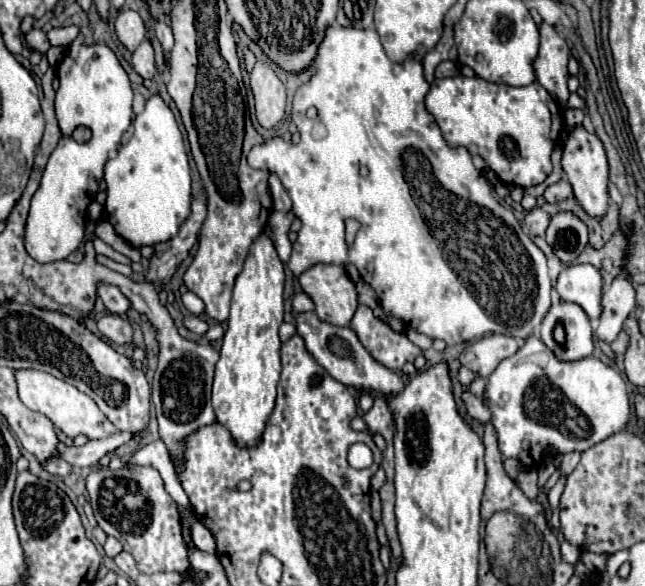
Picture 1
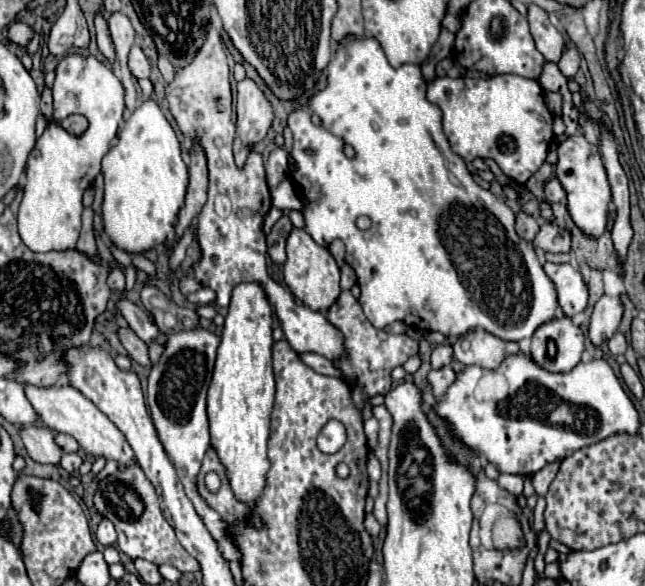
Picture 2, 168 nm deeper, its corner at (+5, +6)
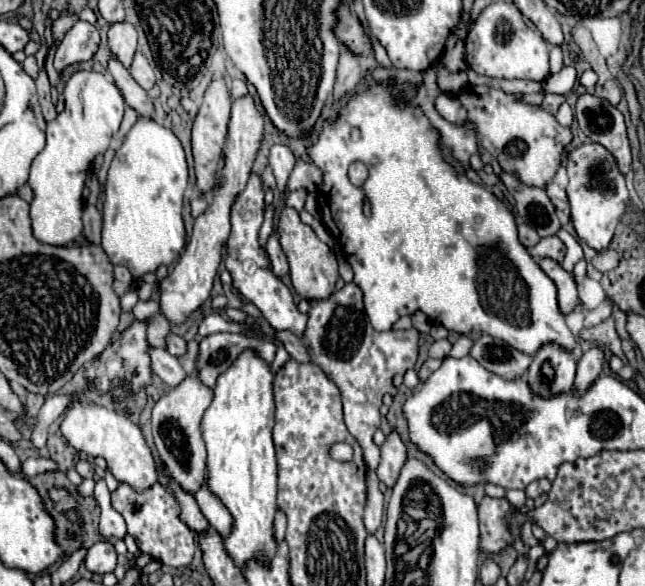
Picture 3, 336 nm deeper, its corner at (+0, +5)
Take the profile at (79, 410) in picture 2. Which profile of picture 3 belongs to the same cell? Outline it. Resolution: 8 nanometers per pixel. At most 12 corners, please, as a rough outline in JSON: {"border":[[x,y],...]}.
{"border":[[75,403],[61,433],[103,457],[135,491],[157,483],[141,427],[95,403]]}

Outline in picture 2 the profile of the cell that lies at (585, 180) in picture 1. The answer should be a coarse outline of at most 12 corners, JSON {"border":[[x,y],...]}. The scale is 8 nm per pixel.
{"border":[[558,144],[568,212],[592,238],[606,228],[610,186],[598,146]]}

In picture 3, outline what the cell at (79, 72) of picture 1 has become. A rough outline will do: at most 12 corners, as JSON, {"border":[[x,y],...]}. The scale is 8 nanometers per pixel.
{"border":[[77,71],[31,165],[33,233],[83,233],[83,185],[125,111],[109,75]]}

